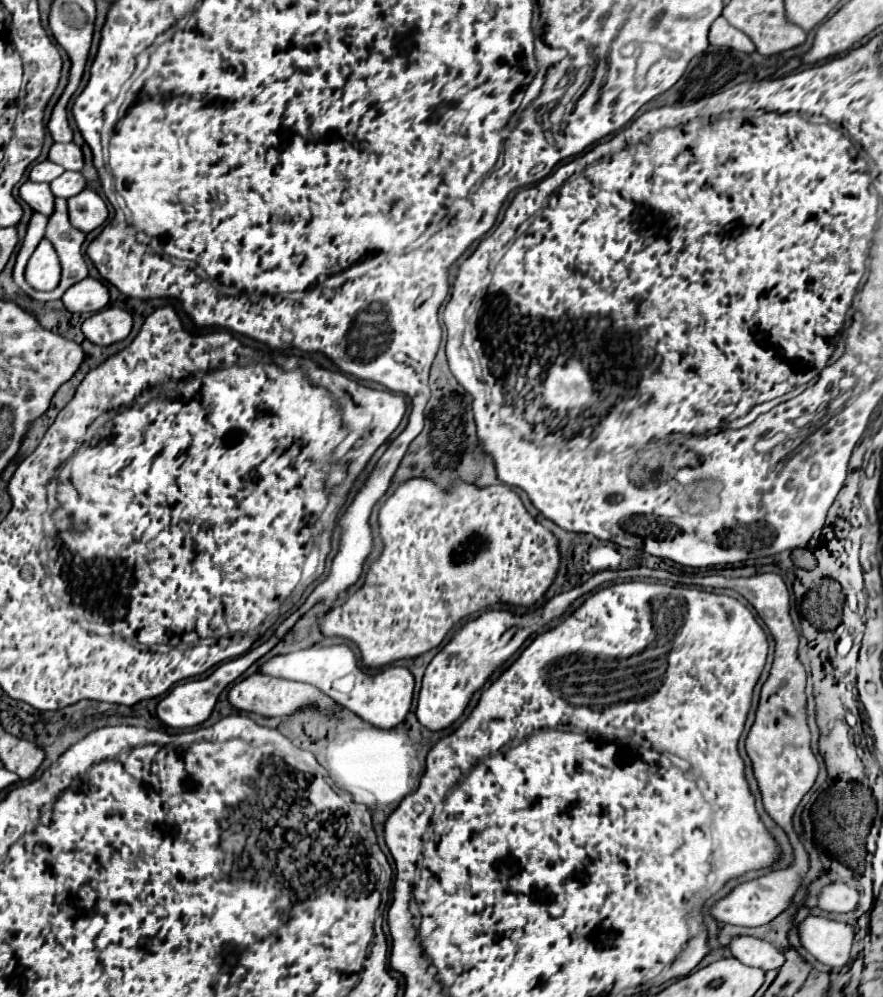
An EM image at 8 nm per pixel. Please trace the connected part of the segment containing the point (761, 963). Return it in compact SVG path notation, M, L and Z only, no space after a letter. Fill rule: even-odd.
M736 937L730 943L732 955L748 965L748 967L758 967L758 969L780 969L786 961L786 957L770 943L756 939L756 937Z

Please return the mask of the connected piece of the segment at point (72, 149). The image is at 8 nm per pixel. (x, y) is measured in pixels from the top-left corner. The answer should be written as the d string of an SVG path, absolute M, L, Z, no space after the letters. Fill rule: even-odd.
M54 143L48 153L48 159L62 165L68 171L80 171L84 167L82 149L76 143L66 143L66 145Z

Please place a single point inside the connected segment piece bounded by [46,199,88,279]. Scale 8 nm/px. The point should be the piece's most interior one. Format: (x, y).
(67, 240)

